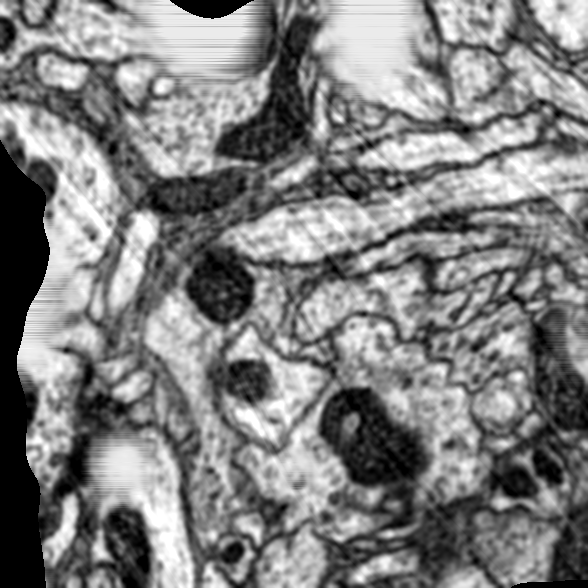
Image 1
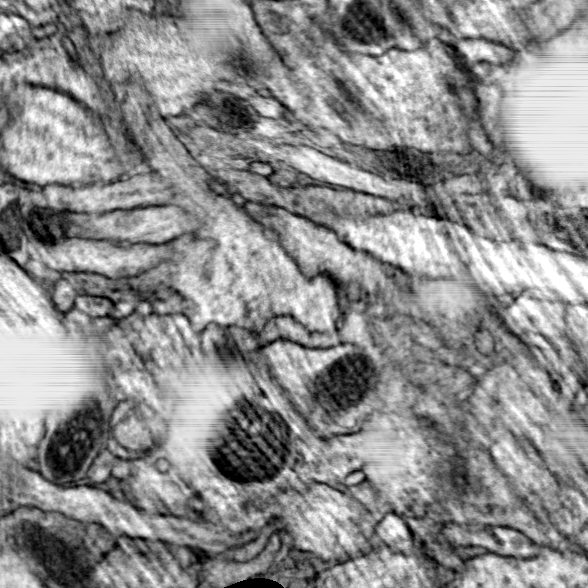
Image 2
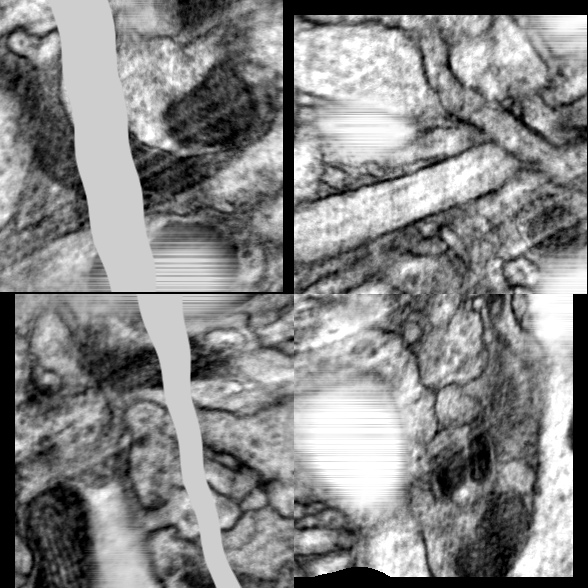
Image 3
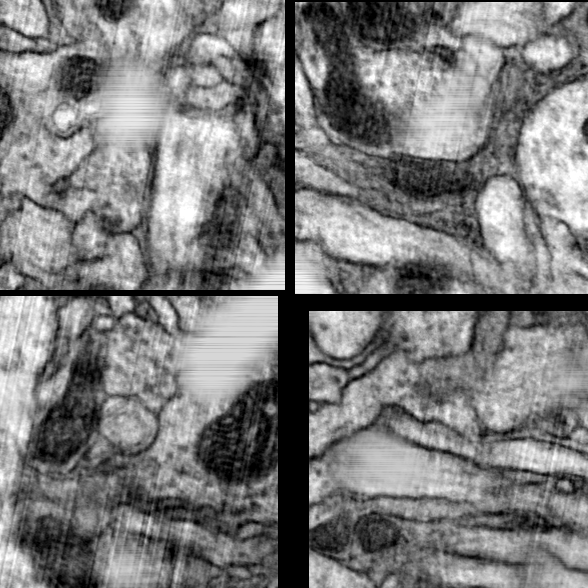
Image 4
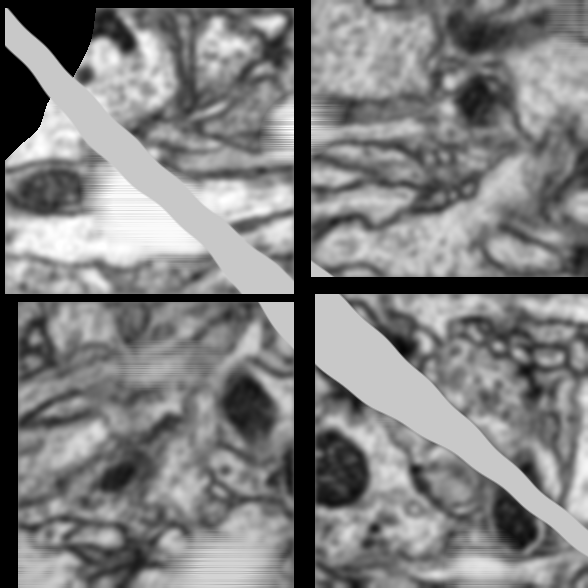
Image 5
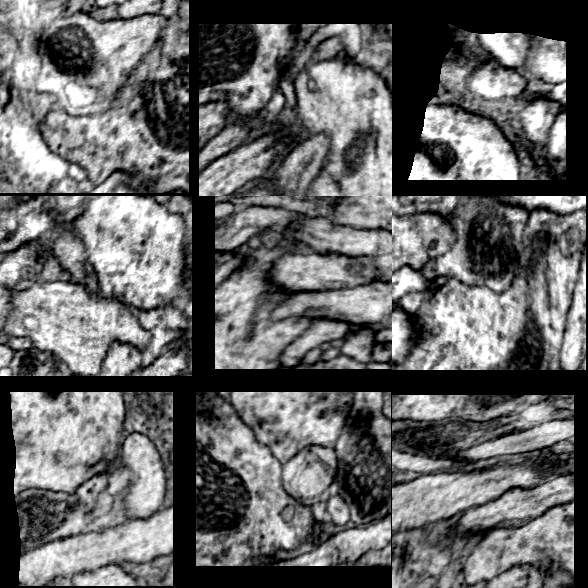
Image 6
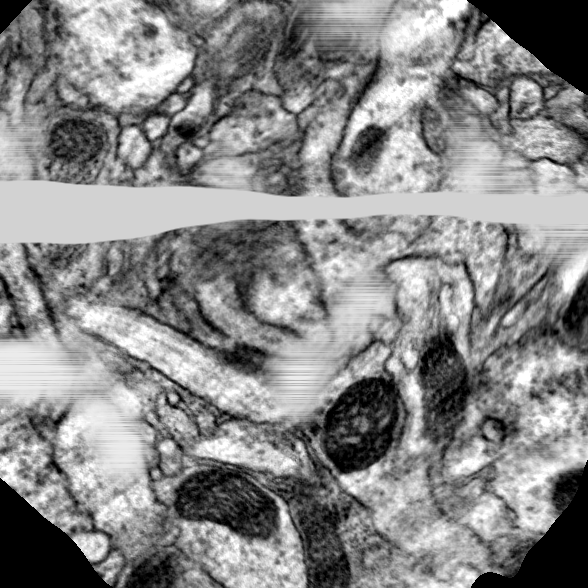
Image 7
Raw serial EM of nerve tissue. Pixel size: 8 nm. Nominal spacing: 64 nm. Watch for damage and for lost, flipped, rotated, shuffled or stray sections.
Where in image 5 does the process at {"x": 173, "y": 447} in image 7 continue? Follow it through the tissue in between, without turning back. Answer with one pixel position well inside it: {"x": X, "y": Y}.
{"x": 451, "y": 81}

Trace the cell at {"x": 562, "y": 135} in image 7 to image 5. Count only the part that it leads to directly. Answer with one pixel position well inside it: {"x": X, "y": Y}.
{"x": 256, "y": 533}

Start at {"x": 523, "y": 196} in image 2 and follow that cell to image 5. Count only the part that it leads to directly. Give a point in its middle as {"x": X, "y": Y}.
{"x": 157, "y": 129}

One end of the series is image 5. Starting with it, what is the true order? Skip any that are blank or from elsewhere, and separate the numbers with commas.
5, 2, 6, 4, 1, 3, 7

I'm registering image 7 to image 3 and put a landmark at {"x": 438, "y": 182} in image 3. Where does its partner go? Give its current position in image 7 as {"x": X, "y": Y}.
{"x": 129, "y": 335}

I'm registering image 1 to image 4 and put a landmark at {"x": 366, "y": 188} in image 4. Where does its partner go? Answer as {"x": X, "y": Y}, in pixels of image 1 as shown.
{"x": 272, "y": 194}

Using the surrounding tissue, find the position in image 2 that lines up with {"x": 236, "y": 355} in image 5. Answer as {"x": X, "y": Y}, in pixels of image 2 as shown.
{"x": 366, "y": 345}

